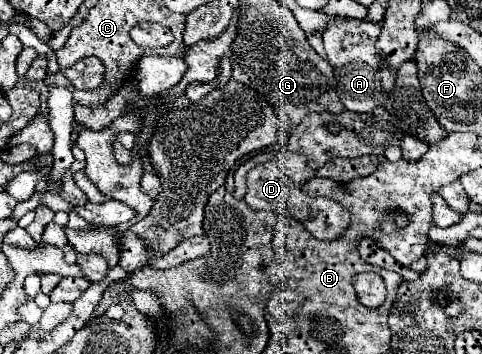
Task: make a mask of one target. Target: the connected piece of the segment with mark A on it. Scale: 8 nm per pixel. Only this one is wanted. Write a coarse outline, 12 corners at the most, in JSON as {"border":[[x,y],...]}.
{"border":[[332,18],[326,60],[352,112],[382,106],[396,80],[376,58],[380,26]]}

